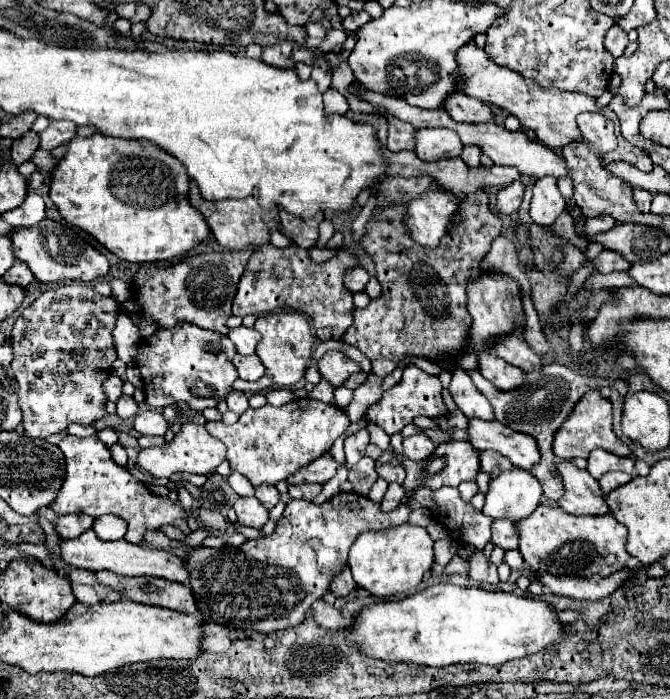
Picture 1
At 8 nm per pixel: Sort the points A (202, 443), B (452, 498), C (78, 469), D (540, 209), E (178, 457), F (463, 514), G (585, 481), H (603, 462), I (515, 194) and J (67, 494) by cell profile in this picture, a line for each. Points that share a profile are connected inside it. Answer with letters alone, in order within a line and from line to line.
A E
B F
C J
D
G
H
I

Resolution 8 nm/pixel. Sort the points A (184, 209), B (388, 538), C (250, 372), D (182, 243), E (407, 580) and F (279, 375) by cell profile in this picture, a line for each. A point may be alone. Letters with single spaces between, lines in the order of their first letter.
A D
B E
C
F

